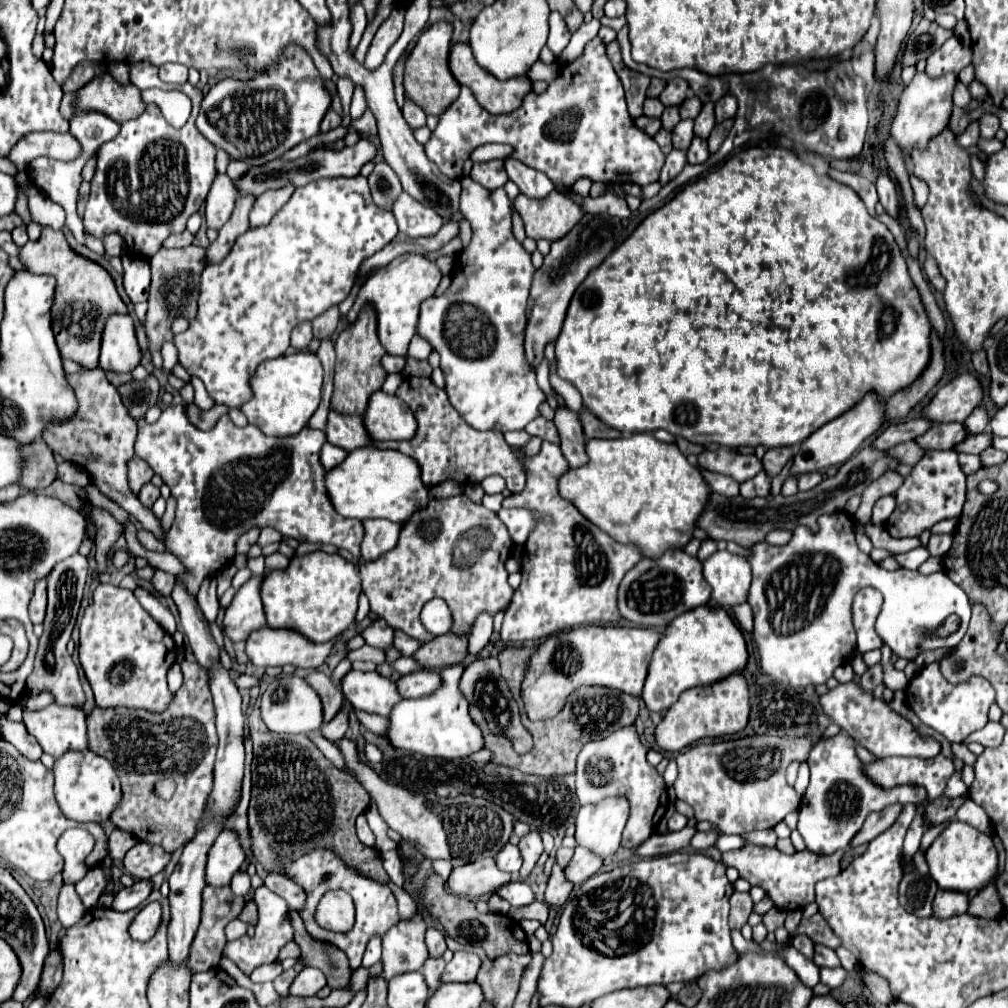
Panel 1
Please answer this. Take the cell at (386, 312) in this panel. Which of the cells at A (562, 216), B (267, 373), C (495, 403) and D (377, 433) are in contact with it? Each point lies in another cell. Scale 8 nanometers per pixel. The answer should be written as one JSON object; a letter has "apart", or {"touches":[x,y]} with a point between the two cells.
{"A":"apart","B":"apart","C":{"touches":[418,312]},"D":"apart"}

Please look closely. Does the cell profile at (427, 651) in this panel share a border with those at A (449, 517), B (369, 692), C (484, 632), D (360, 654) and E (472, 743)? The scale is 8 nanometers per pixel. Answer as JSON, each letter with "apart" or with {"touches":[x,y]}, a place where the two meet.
{"A":{"touches":[458,634]},"B":"apart","C":{"touches":[467,644]},"D":"apart","E":{"touches":[449,665]}}

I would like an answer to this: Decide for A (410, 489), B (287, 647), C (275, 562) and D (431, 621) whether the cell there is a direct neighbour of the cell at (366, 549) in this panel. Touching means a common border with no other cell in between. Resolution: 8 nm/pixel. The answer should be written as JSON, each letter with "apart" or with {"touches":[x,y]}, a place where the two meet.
{"A":{"touches":[382,518]},"B":"apart","C":"apart","D":"apart"}

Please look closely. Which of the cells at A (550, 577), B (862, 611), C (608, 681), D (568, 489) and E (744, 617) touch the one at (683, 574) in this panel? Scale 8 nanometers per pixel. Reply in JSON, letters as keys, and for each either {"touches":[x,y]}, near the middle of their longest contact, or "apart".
{"A":{"touches":[619,585]},"B":"apart","C":{"touches":[636,625]},"D":{"touches":[663,552]},"E":"apart"}

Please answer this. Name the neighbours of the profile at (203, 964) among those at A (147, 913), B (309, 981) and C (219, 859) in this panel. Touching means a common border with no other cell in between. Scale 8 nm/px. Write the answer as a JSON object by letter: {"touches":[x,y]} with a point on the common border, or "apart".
{"A":"apart","B":"apart","C":{"touches":[217,886]}}

